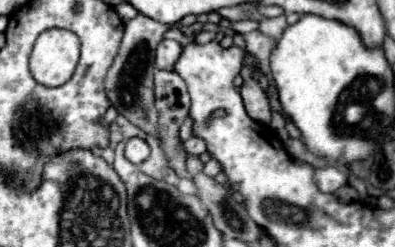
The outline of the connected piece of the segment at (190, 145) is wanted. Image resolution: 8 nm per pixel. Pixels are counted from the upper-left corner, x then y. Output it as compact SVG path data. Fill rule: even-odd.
M192 136L190 140L186 140L184 146L186 146L186 150L188 150L190 154L196 154L196 156L200 156L202 152L206 152L206 140L202 140L202 138L198 138L198 136Z

